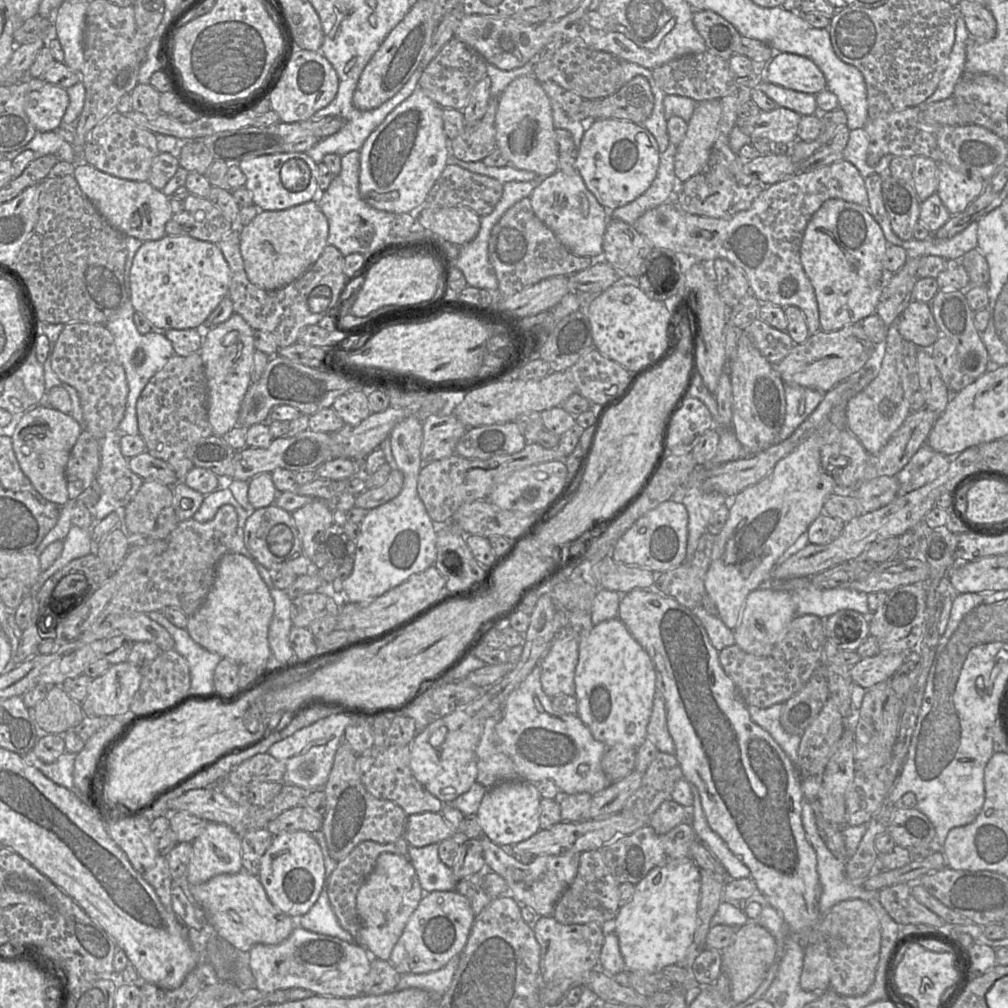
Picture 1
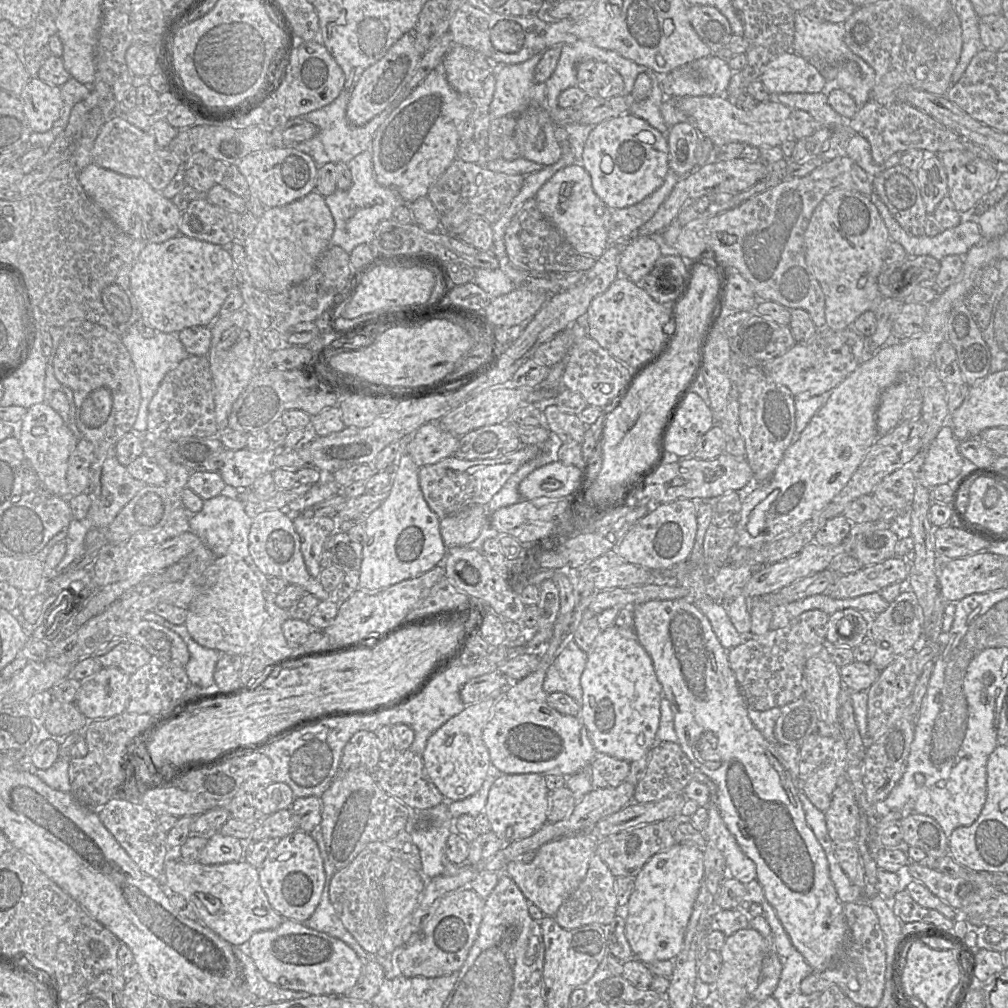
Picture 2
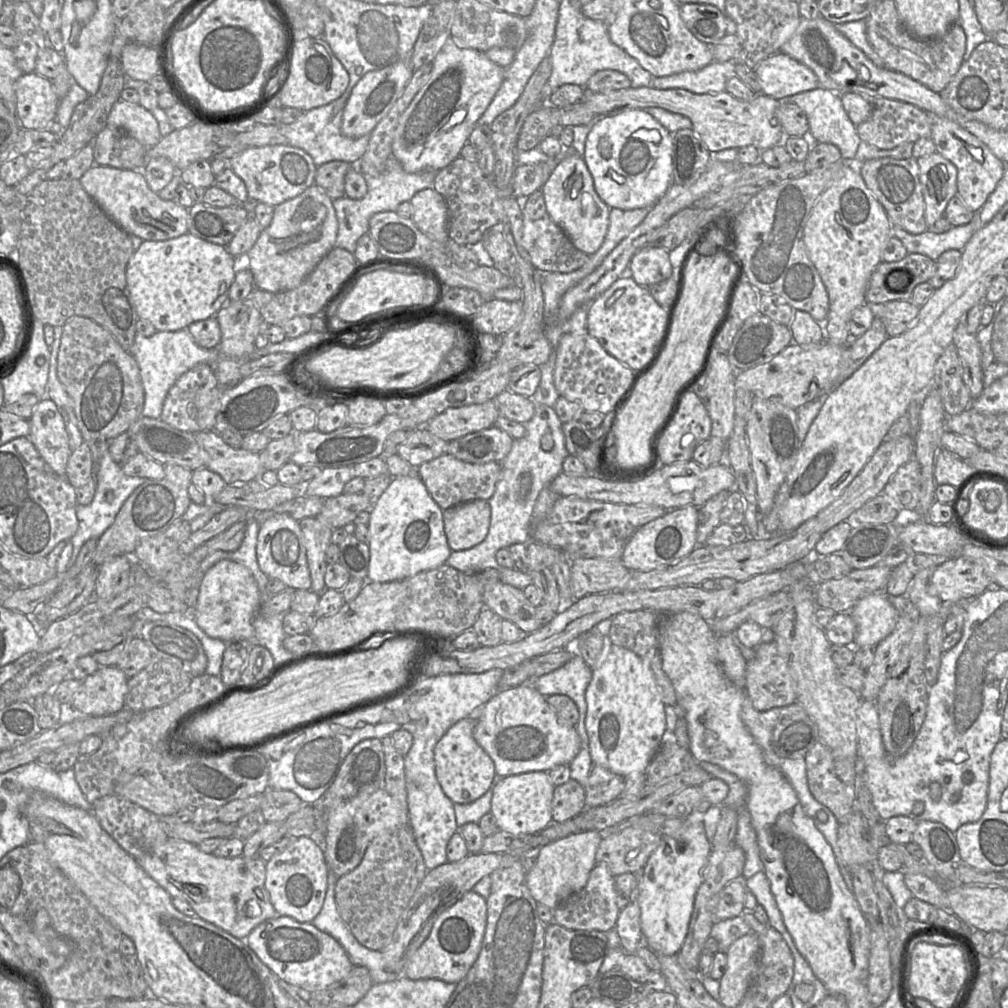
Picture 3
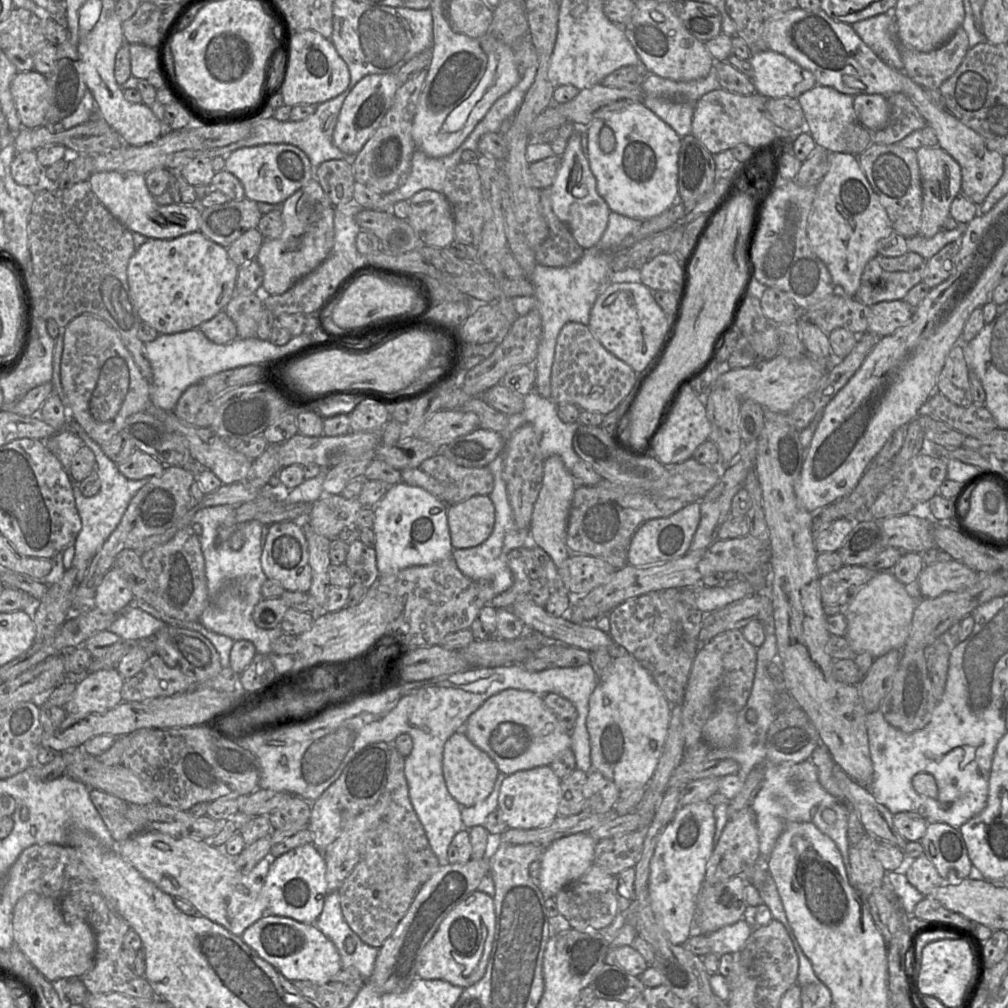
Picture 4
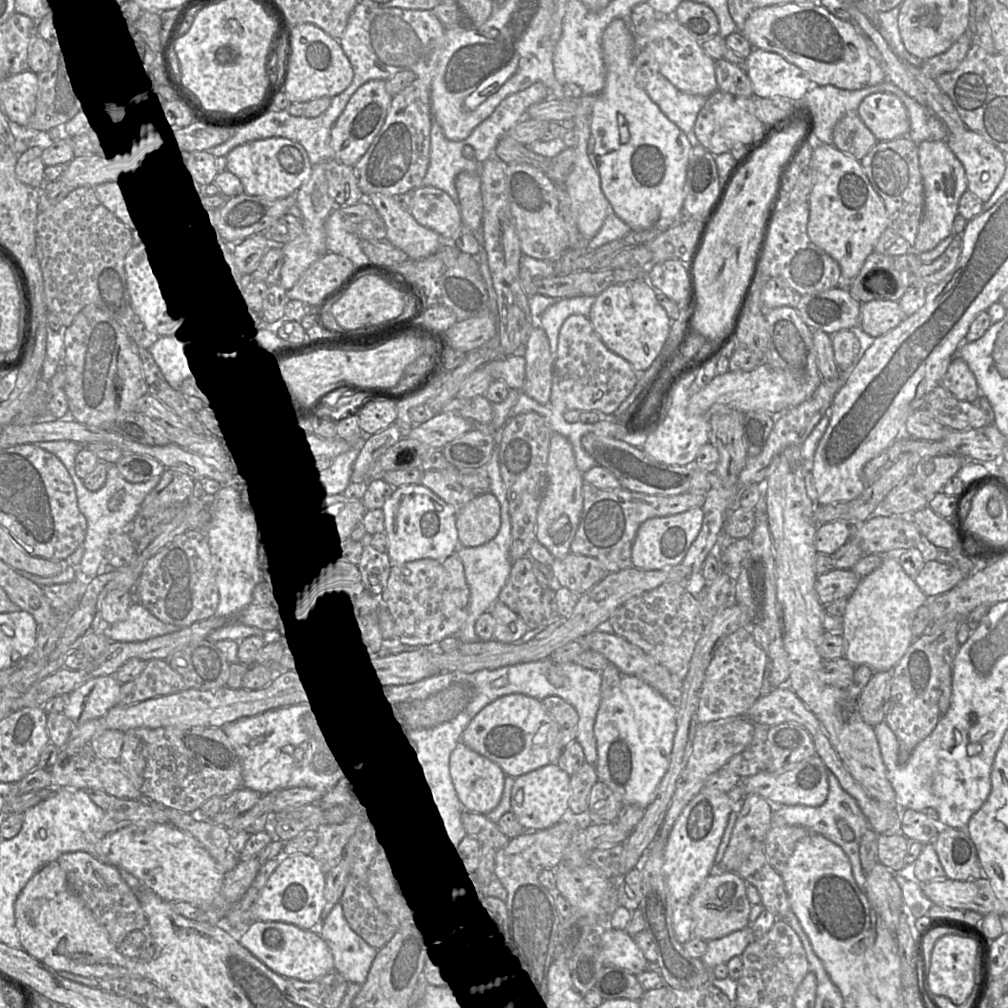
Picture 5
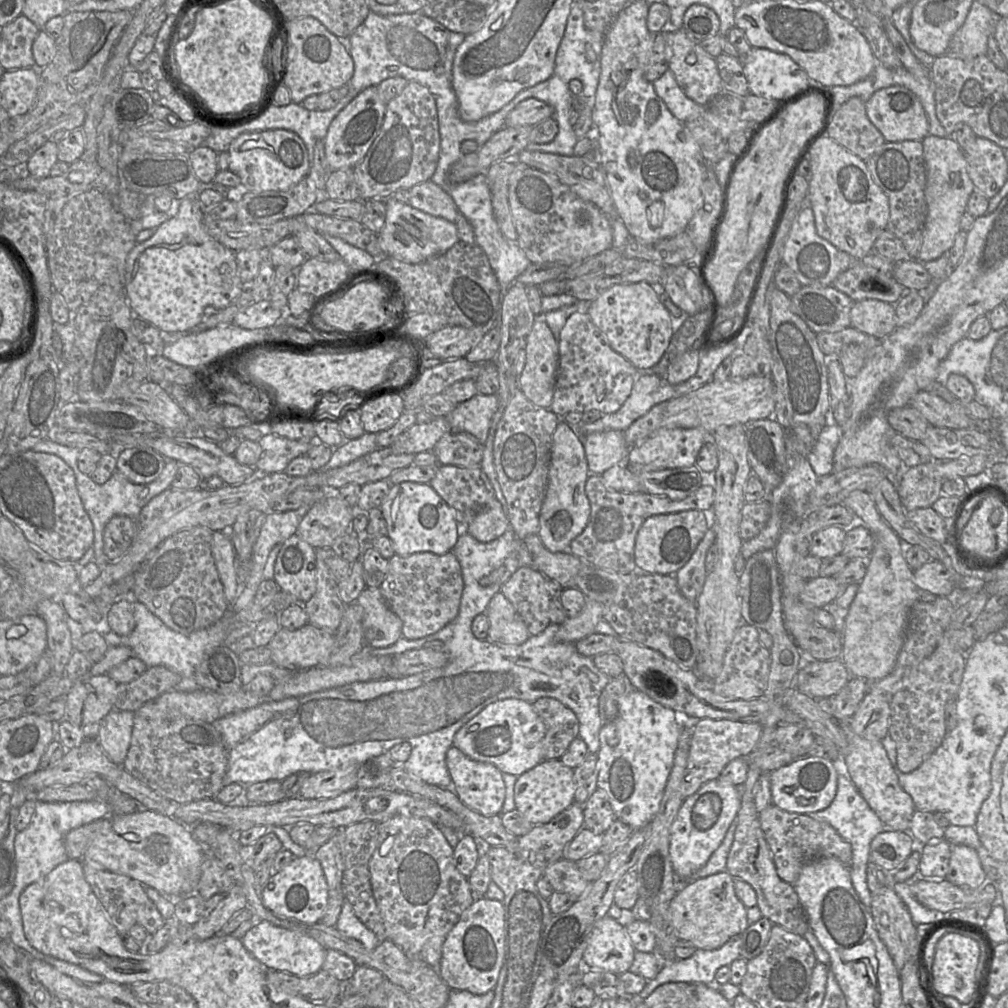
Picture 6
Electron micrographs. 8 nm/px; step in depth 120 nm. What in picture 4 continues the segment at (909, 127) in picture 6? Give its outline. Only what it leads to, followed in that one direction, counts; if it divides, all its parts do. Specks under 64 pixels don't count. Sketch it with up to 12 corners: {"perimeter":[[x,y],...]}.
{"perimeter":[[854,96],[858,122],[872,133],[890,118],[887,97]]}

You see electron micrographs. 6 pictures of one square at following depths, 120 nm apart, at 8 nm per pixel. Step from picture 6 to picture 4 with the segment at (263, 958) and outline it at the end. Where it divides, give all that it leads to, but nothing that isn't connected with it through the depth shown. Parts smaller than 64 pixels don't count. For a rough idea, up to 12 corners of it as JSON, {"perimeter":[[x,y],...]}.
{"perimeter":[[265,914],[241,938],[290,982],[342,970],[314,924]]}

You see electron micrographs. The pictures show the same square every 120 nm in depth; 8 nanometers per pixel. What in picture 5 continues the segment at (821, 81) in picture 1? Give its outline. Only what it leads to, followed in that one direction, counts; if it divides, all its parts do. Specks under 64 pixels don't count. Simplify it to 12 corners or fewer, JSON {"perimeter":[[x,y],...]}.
{"perimeter":[[775,52],[746,58],[753,94],[803,100],[807,74]]}

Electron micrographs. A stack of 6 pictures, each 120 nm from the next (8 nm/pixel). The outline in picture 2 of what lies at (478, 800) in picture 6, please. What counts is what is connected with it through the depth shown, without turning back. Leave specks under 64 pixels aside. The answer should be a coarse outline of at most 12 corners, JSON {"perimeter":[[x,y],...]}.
{"perimeter":[[499,693],[466,705],[421,757],[445,801],[481,788],[492,763],[482,732]]}

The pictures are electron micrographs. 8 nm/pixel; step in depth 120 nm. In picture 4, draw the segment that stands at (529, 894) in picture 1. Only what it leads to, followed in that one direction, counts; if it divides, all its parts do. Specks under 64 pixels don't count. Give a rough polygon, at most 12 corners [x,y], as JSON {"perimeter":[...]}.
{"perimeter":[[589,833],[555,840],[540,857],[538,886],[554,898],[594,864]]}

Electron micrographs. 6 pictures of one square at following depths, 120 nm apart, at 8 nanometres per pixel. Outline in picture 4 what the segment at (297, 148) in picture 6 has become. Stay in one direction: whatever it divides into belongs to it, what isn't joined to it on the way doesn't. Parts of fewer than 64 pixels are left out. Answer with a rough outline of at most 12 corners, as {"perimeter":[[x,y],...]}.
{"perimeter":[[291,144],[239,148],[225,170],[246,198],[282,204],[314,177]]}

